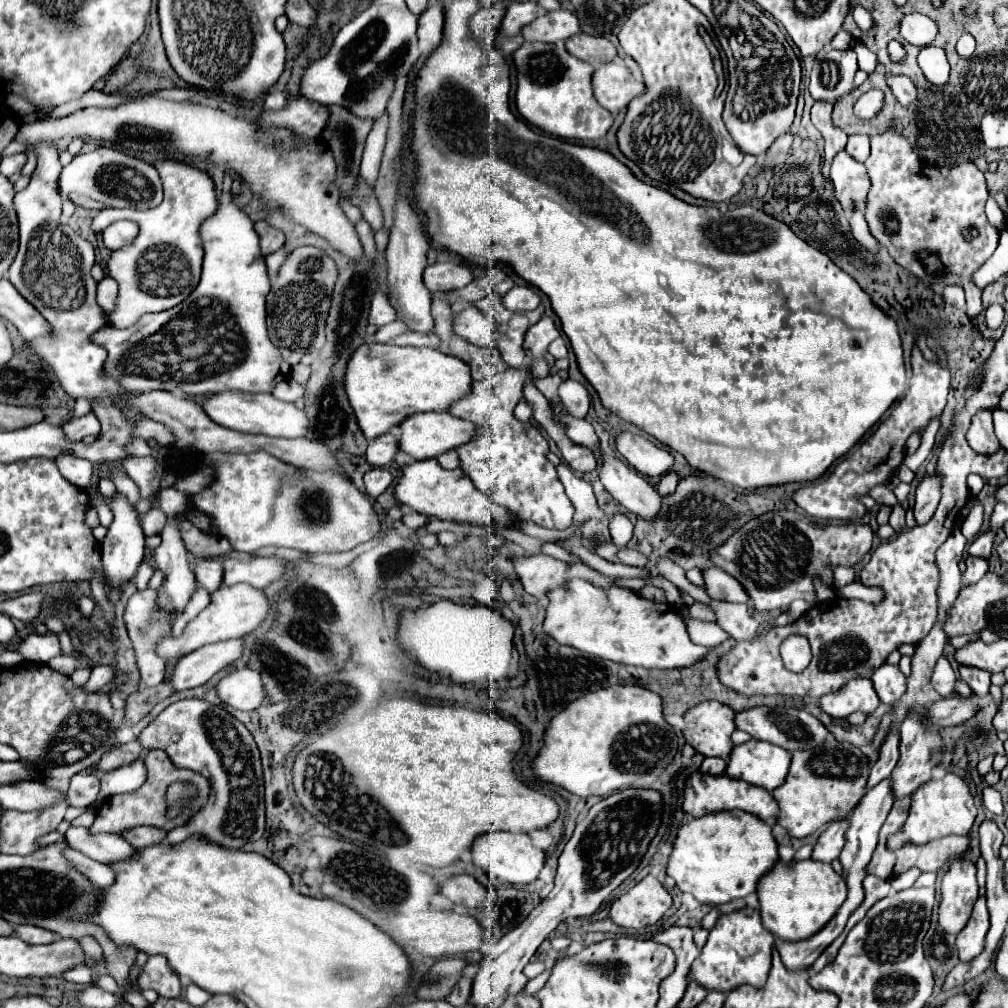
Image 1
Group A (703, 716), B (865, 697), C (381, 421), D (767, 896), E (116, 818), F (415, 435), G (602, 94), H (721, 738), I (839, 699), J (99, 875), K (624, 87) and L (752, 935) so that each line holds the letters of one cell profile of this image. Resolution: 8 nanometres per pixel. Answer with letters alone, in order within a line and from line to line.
A H
B I
C
D
E
F
G K
J
L

